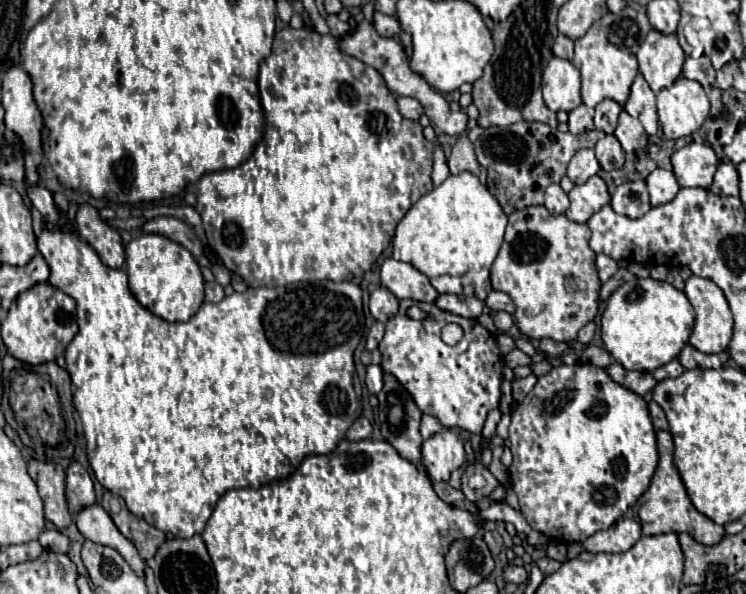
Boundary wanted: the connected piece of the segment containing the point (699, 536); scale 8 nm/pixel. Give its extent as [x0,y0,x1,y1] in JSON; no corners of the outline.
[638,431,724,545]

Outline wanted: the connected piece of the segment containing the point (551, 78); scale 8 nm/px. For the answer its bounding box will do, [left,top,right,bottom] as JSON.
[542,57,582,111]

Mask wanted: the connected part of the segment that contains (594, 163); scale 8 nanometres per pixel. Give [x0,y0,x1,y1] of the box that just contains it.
[568,149,600,185]

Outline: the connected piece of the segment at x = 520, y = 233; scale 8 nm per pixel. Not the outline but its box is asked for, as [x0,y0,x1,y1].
[490,205,600,343]

